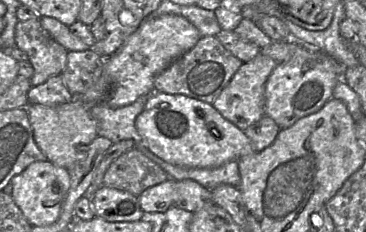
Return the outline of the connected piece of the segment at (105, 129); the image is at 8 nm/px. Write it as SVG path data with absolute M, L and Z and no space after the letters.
M141 96L132 104L119 108L102 104L92 106L90 112L96 121L98 136L106 137L112 143L132 140L136 146L142 145L136 119L143 111L149 96Z

